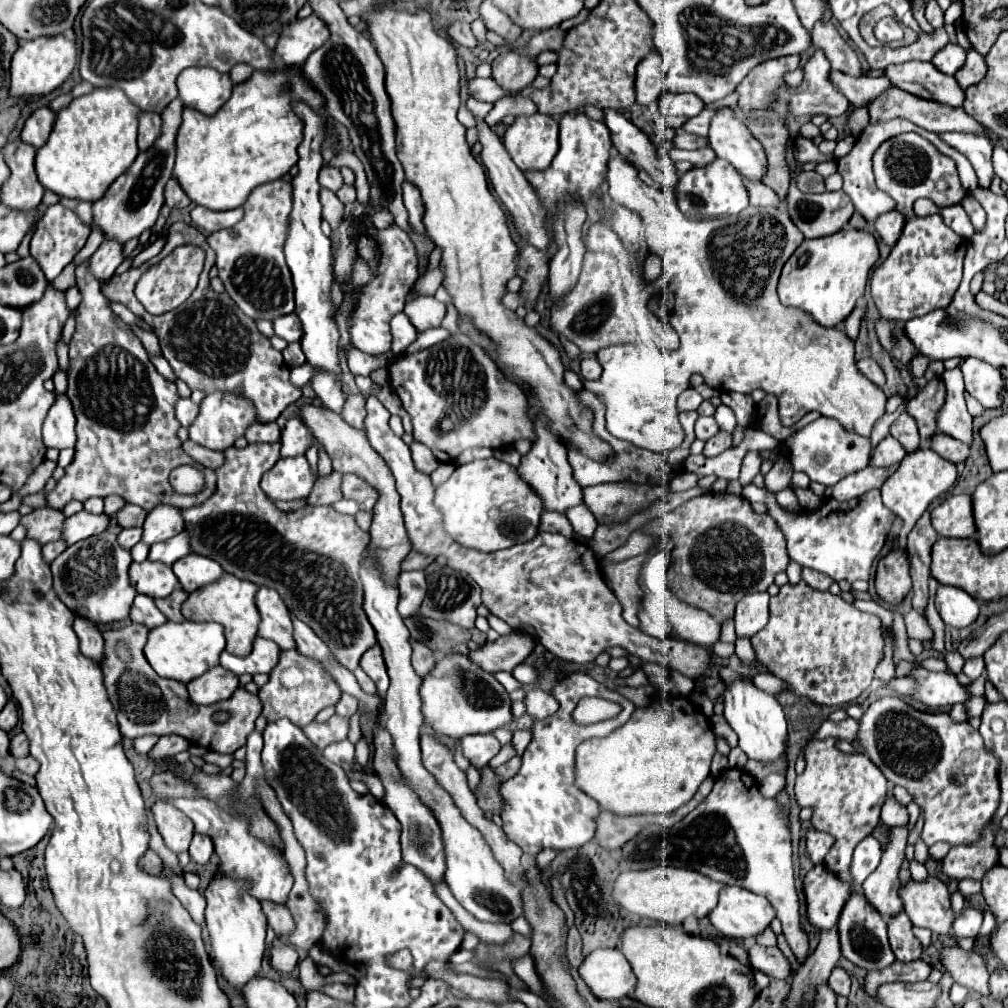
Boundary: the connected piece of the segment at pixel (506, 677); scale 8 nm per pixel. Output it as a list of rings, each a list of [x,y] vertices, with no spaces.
[[[496,672],[494,676],[496,676],[496,680],[498,680],[498,682],[508,690],[508,692],[520,688],[520,682],[518,682],[510,672]]]

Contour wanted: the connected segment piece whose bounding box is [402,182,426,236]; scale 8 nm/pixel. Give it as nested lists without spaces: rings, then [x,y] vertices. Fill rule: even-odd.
[[[404,182],[404,184],[402,184],[402,190],[404,190],[404,206],[406,206],[406,210],[408,210],[408,222],[410,222],[410,226],[412,226],[418,234],[424,234],[424,236],[426,236],[426,228],[424,228],[424,224],[422,224],[424,206],[422,206],[418,188],[412,186],[410,182]]]

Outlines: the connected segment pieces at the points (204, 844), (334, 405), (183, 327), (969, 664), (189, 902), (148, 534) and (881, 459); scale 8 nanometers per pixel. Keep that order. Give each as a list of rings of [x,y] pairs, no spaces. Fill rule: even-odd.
[[[194,834],[192,844],[190,844],[190,858],[196,864],[206,864],[212,854],[214,854],[214,846],[212,846],[210,838],[204,834]]]
[[[294,102],[294,110],[298,116],[304,120],[304,142],[298,148],[298,174],[292,178],[292,212],[290,212],[290,224],[286,230],[286,242],[284,242],[284,256],[288,262],[288,268],[292,272],[294,280],[294,290],[296,290],[296,314],[304,326],[304,336],[300,340],[302,350],[306,354],[306,360],[314,364],[316,368],[324,370],[312,380],[312,388],[316,396],[324,402],[326,408],[332,412],[340,414],[346,394],[342,392],[340,384],[336,378],[340,378],[340,358],[338,358],[338,326],[332,318],[332,304],[330,304],[330,282],[332,282],[332,266],[330,266],[330,238],[326,238],[320,230],[320,200],[318,200],[318,172],[322,168],[322,156],[320,156],[320,146],[322,146],[322,124],[324,120],[318,118],[318,114],[308,108],[302,102]]]
[[[184,222],[172,224],[167,236],[166,246],[157,256],[138,268],[126,270],[120,276],[114,274],[110,282],[102,282],[100,284],[102,294],[106,294],[110,302],[124,304],[130,312],[134,312],[146,324],[152,326],[154,334],[162,344],[162,356],[168,360],[176,376],[184,380],[190,388],[200,388],[206,394],[214,390],[220,390],[220,392],[240,390],[256,404],[258,422],[276,420],[282,410],[286,410],[292,402],[296,402],[302,396],[302,388],[290,382],[290,368],[284,364],[282,354],[272,348],[270,340],[264,334],[260,334],[260,330],[256,328],[256,322],[252,318],[246,318],[246,314],[242,314],[242,310],[234,306],[234,300],[230,300],[228,294],[216,294],[210,288],[208,272],[214,266],[214,250],[208,246],[206,236],[194,226]],[[182,244],[198,244],[206,252],[206,262],[200,274],[200,282],[192,292],[192,296],[188,298],[188,302],[178,306],[178,310],[166,312],[162,316],[148,314],[134,296],[134,284],[144,274],[144,270],[148,270],[148,266],[160,262],[170,254],[170,250]]]
[[[978,656],[978,658],[968,658],[966,664],[964,664],[964,668],[962,668],[962,672],[964,672],[968,678],[972,678],[972,680],[980,678],[980,676],[984,674],[984,670],[986,670],[986,664],[984,664],[984,658],[982,658],[982,656]]]
[[[164,868],[164,876],[172,882],[172,890],[174,890],[176,898],[178,898],[178,900],[182,902],[182,906],[190,912],[192,920],[194,920],[196,924],[202,924],[202,922],[204,922],[204,908],[206,908],[204,896],[202,896],[198,890],[186,888],[184,880],[178,878],[178,876],[174,876],[168,868]]]
[[[156,506],[146,516],[142,542],[152,546],[156,542],[162,542],[162,540],[168,540],[168,538],[180,534],[182,530],[184,530],[184,522],[182,522],[180,508],[176,508],[176,506]]]
[[[888,436],[888,438],[884,438],[884,440],[878,444],[878,448],[874,450],[872,464],[874,464],[874,466],[892,466],[892,464],[902,462],[904,456],[906,456],[904,446],[902,446],[896,438]]]

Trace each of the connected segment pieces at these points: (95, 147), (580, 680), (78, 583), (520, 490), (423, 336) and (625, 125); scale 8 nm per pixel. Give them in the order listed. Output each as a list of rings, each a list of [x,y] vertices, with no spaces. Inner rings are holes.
[[[96,88],[94,92],[74,98],[66,110],[58,112],[54,130],[44,146],[36,150],[36,174],[42,186],[62,198],[86,200],[96,202],[108,190],[108,186],[134,162],[138,154],[136,146],[136,132],[138,132],[138,108],[122,94],[118,88]]]
[[[572,672],[566,678],[558,680],[552,686],[550,694],[558,700],[560,708],[552,716],[534,724],[534,738],[522,754],[522,768],[502,786],[502,796],[506,798],[506,808],[502,812],[504,832],[528,856],[536,856],[542,848],[578,848],[594,838],[600,808],[590,796],[574,786],[574,754],[580,742],[610,734],[612,730],[620,728],[634,712],[634,704],[630,700],[626,700],[616,690],[608,690],[604,684],[596,682],[584,672]],[[582,696],[610,698],[612,702],[622,706],[622,712],[596,724],[576,724],[572,720],[572,712]]]
[[[112,532],[90,536],[82,542],[68,546],[52,564],[54,590],[58,598],[74,612],[90,618],[94,624],[114,624],[128,618],[136,590],[128,580],[128,568],[132,556],[128,550],[118,546]]]
[[[496,458],[472,460],[458,466],[452,476],[436,488],[434,504],[444,514],[446,532],[452,534],[458,544],[480,552],[494,552],[532,540],[538,534],[540,514],[544,510],[542,498],[538,498],[538,494],[534,494],[516,472],[514,466]]]
[[[442,326],[434,328],[434,330],[420,332],[420,334],[418,334],[418,338],[416,338],[416,342],[410,346],[410,350],[408,350],[408,352],[416,352],[416,350],[430,348],[430,346],[434,346],[434,344],[438,344],[438,342],[446,340],[448,336],[450,336],[450,332],[448,332],[446,328],[442,328]]]
[[[606,110],[606,126],[610,130],[610,138],[614,148],[628,158],[636,168],[654,172],[654,166],[658,162],[656,148],[648,140],[648,136],[638,130],[626,116],[622,116],[616,110]]]

